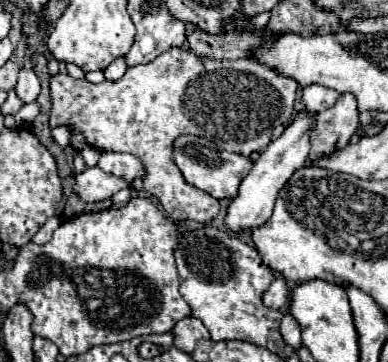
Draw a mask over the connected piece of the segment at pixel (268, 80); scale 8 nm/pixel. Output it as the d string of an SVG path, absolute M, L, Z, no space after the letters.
M173 48L149 64L139 64L129 68L119 82L101 82L89 84L85 78L75 80L69 74L57 74L51 78L51 112L49 124L71 126L85 134L87 144L97 150L111 152L129 152L135 154L145 168L143 188L147 194L155 196L169 218L173 220L195 220L209 222L219 214L217 200L209 194L189 186L179 172L175 172L175 162L171 162L171 144L181 134L193 134L207 138L217 144L217 148L237 152L241 156L251 156L253 152L263 152L271 142L271 132L275 126L287 126L293 116L293 104L297 96L297 80L279 74L277 70L251 60L211 60L197 56L187 48Z

